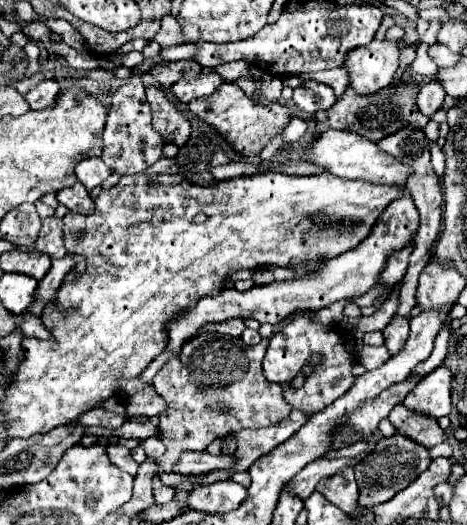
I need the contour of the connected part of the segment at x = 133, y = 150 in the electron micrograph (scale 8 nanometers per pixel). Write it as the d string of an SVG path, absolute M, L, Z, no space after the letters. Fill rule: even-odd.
M147 64L133 68L131 78L113 94L113 102L109 106L109 114L107 114L107 122L105 122L101 160L115 174L121 174L121 176L141 174L163 156L161 154L163 140L151 126L151 108L145 98L145 86L141 82L143 72L139 72L139 70L147 70L147 68L149 68Z

